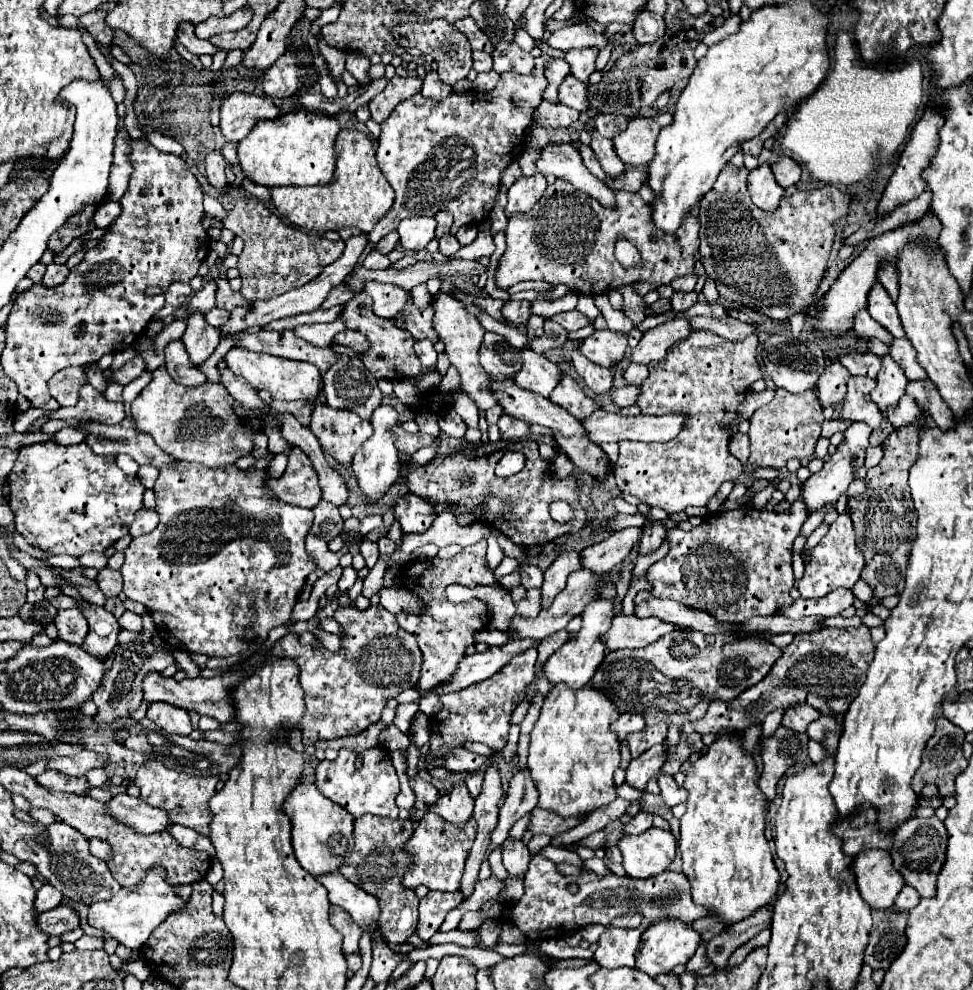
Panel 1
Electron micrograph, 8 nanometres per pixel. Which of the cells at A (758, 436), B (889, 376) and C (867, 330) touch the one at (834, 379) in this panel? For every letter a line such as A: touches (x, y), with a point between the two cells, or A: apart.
A: touches (819, 399)
B: apart
C: apart

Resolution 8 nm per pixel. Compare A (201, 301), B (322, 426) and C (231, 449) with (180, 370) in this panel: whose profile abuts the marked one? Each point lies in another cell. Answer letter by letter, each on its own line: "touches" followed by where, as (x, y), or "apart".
A: apart
B: apart
C: touches (181, 383)

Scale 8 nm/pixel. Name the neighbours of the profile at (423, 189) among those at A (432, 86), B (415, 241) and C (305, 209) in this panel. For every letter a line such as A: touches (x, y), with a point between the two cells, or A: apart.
A: touches (435, 99)
B: touches (413, 217)
C: touches (388, 183)

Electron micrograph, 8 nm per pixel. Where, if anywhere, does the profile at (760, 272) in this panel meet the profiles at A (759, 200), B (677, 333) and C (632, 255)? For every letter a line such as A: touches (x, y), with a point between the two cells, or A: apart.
A: touches (757, 205)
B: apart
C: apart

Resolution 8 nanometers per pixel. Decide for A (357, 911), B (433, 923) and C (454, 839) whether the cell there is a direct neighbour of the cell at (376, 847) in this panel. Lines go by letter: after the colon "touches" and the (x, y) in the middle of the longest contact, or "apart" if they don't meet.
A: touches (366, 893)
B: touches (417, 915)
C: touches (410, 859)

